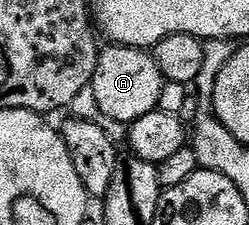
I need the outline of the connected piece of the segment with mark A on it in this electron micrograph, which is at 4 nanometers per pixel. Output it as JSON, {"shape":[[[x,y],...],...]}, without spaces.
{"shape":[[[112,43],[107,47],[101,48],[100,57],[96,60],[96,70],[92,76],[90,87],[94,91],[94,99],[98,99],[98,107],[102,111],[102,115],[106,115],[110,119],[125,123],[142,119],[142,115],[151,113],[153,109],[159,106],[162,87],[165,82],[164,77],[160,73],[160,68],[156,65],[156,58],[151,52],[133,49],[131,45]]]}

